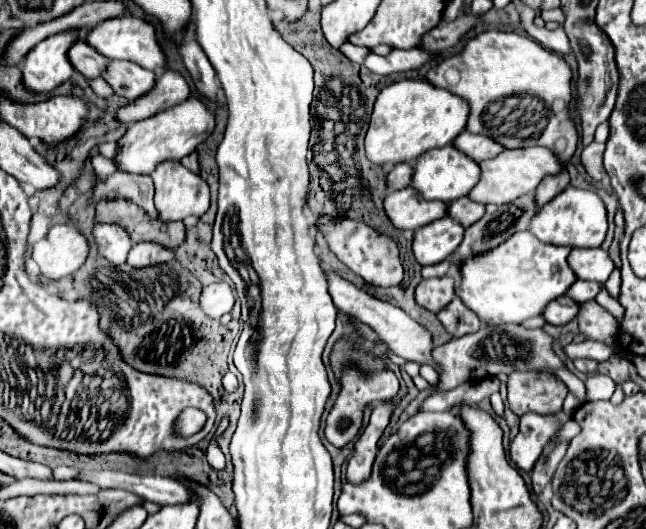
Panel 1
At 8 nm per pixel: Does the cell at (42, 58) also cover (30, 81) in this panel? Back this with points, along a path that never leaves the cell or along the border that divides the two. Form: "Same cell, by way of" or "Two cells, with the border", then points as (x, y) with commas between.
Same cell, by way of (36, 68), (26, 70)

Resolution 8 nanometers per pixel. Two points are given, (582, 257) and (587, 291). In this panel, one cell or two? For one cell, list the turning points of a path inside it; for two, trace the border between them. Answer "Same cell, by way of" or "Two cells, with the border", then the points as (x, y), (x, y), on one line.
Two cells, with the border (578, 279), (600, 282), (603, 284)

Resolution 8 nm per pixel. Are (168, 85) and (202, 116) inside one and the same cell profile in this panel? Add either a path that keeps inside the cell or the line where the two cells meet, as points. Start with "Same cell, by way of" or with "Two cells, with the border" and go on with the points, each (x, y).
Two cells, with the border (130, 123), (150, 118), (163, 110), (175, 107), (196, 93)

